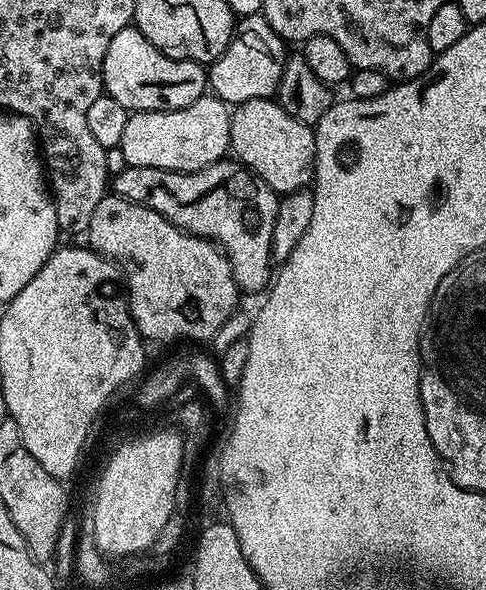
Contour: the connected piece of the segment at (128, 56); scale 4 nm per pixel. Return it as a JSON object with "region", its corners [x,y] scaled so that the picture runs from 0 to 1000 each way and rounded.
{"region":[[[267,41],[237,59],[237,68],[228,68],[228,75],[220,75],[220,95],[212,95],[212,115],[208,117],[208,144],[214,158],[245,169],[245,176],[253,176],[253,183],[267,190],[366,186],[385,183],[401,176],[401,169],[424,164],[426,119],[416,107],[395,105],[383,98],[354,98],[327,88],[327,81],[319,81],[319,75],[311,75],[311,68],[294,61],[294,54],[286,54],[280,44]]]}

